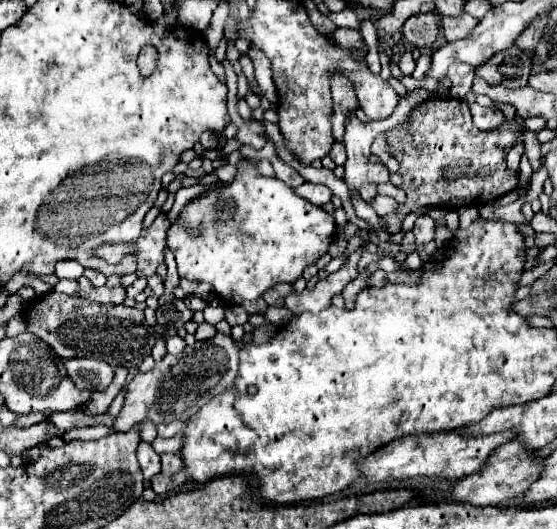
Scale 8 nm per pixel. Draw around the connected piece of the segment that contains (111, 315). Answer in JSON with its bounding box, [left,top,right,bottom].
[27,292,157,368]

